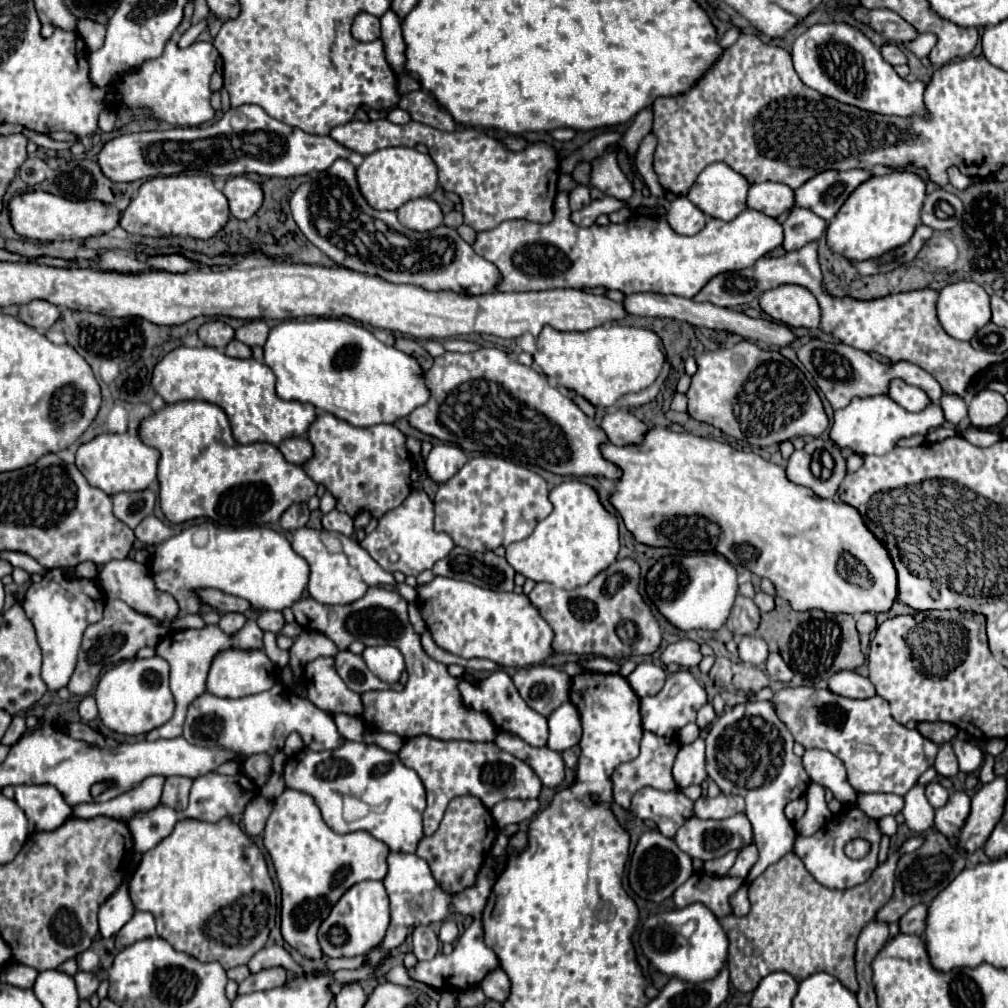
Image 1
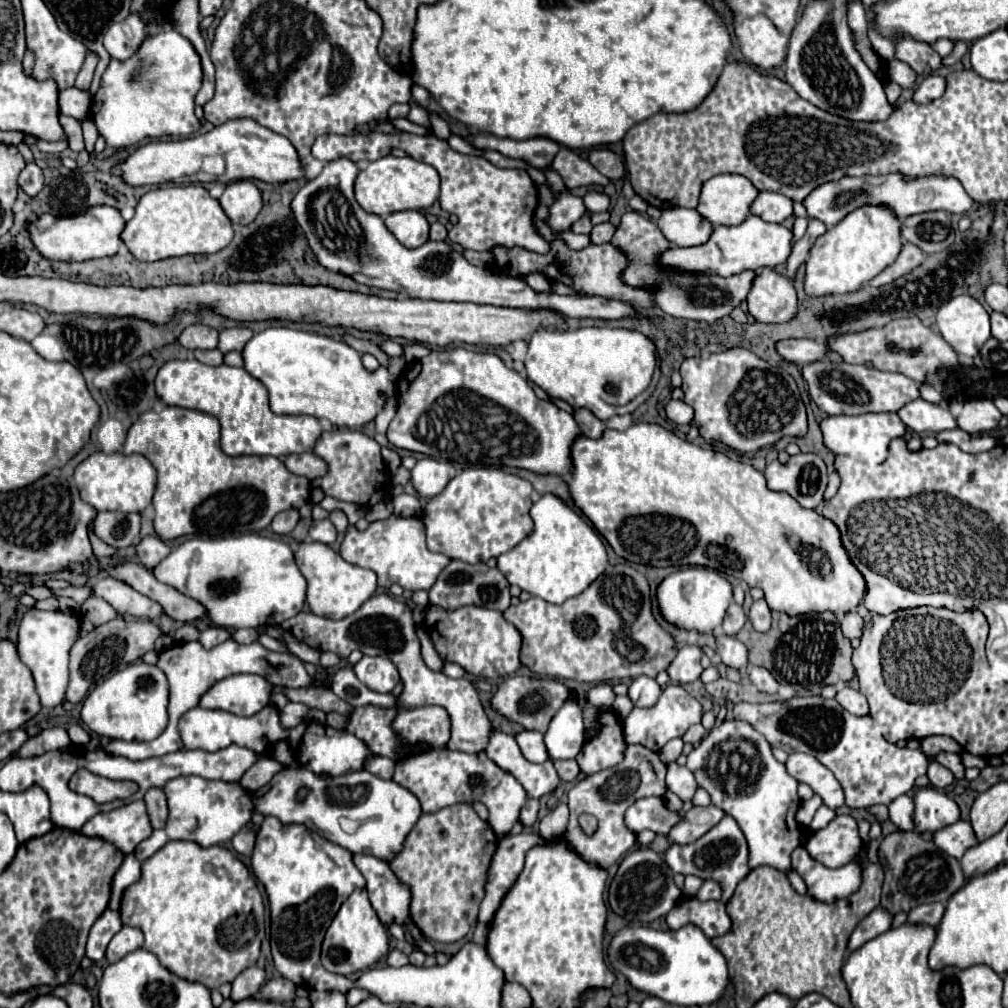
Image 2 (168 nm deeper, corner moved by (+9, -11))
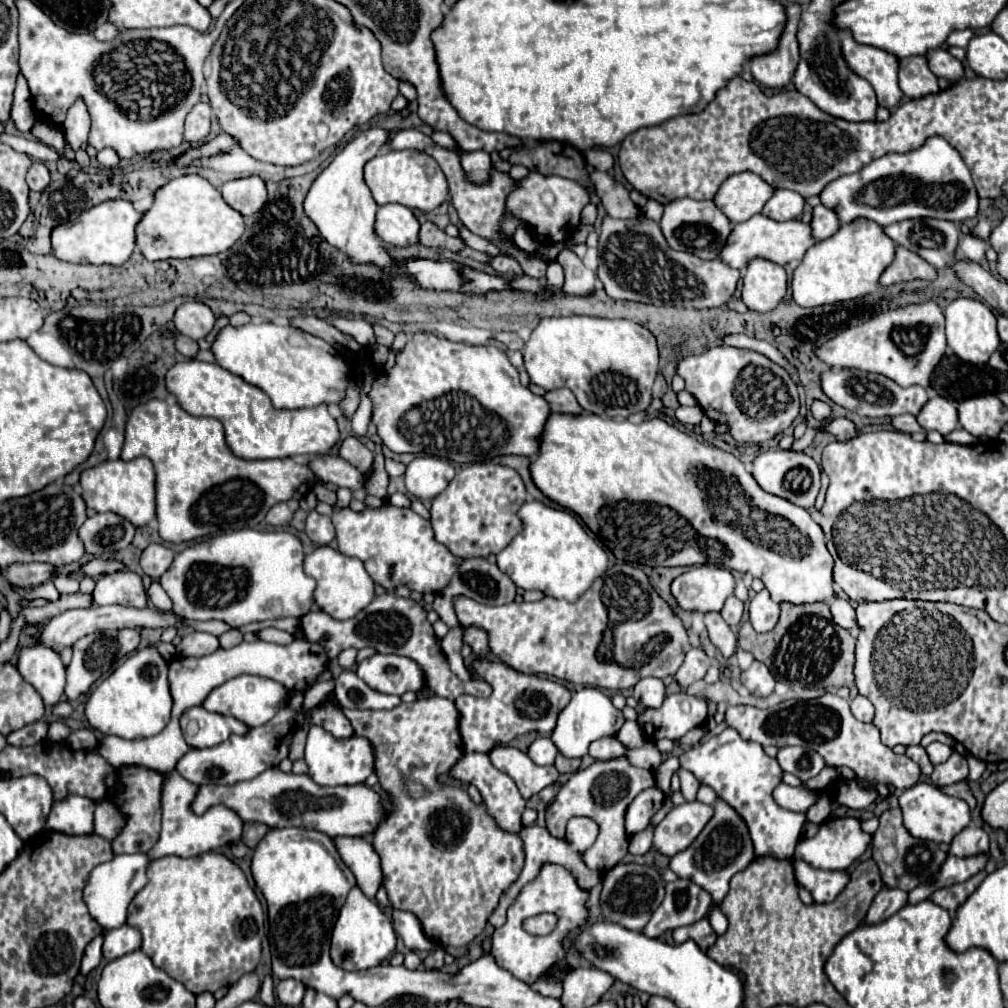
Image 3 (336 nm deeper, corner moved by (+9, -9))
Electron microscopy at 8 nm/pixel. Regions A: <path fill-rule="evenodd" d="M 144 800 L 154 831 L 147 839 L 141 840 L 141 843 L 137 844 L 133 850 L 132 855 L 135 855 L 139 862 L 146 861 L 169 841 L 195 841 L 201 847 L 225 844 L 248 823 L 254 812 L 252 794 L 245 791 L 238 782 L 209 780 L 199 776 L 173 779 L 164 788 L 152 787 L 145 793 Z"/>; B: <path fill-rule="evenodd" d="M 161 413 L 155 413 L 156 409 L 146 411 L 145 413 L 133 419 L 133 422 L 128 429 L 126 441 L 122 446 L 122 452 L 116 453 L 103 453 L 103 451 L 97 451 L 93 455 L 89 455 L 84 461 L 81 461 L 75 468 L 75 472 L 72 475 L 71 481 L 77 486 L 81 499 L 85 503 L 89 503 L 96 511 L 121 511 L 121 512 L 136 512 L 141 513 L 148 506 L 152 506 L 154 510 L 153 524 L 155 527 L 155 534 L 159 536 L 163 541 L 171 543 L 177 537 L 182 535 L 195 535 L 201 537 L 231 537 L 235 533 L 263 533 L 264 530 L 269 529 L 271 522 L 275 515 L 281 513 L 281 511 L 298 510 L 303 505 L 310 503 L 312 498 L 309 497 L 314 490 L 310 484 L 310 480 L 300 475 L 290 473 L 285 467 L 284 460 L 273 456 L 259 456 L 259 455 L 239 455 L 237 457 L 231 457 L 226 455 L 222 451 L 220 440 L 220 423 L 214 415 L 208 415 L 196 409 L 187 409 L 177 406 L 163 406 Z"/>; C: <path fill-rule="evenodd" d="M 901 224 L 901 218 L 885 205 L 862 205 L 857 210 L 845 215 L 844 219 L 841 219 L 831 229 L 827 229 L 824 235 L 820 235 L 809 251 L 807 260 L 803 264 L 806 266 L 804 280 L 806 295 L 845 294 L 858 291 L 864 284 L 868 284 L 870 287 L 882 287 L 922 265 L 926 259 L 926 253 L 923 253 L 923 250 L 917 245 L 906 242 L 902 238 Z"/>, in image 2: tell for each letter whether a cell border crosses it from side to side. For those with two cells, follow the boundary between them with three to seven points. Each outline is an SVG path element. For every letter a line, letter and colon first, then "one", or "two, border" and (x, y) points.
A: two, border (164, 788), (168, 816), (166, 823), (154, 830)
B: two, border (122, 451), (124, 454), (142, 454), (155, 469), (155, 487), (151, 504)
C: two, border (905, 241), (894, 261), (883, 268), (868, 283)

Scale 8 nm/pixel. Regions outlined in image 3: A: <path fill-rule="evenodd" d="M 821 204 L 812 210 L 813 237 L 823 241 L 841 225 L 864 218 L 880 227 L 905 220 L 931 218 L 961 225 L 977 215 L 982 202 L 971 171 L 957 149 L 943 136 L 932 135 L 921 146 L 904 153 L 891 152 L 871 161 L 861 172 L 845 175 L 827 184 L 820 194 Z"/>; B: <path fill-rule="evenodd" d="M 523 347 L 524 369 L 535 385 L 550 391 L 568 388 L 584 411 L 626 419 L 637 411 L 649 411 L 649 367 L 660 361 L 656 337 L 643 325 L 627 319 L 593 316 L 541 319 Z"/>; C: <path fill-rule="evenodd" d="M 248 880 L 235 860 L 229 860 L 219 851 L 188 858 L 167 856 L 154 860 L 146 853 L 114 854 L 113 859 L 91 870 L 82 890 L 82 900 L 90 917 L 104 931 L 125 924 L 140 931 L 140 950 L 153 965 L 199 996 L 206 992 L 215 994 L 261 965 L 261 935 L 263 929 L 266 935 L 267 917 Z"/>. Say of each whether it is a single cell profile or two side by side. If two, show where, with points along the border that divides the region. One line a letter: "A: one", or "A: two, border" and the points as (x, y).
A: two, border (821, 204), (830, 208), (836, 214), (841, 224)
B: one
C: two, border (152, 860), (146, 867), (146, 883), (128, 904), (126, 923)

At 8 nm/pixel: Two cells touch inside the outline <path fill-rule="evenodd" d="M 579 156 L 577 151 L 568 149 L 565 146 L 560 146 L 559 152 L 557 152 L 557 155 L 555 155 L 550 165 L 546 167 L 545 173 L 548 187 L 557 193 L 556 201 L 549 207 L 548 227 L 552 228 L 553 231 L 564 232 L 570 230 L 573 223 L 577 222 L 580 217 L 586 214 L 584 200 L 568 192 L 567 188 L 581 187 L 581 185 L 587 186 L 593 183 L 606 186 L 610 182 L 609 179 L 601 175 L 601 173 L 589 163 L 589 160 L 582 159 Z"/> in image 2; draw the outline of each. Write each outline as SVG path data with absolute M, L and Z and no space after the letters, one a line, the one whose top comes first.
M560 146L559 152L557 152L550 165L546 167L546 170L557 173L566 188L587 186L593 183L601 186L609 184L610 180L601 175L589 163L589 160L582 159L579 156L577 151Z
M545 171L548 187L557 193L556 201L549 207L548 227L557 232L570 230L573 223L586 214L584 200L568 192L563 180L554 171Z

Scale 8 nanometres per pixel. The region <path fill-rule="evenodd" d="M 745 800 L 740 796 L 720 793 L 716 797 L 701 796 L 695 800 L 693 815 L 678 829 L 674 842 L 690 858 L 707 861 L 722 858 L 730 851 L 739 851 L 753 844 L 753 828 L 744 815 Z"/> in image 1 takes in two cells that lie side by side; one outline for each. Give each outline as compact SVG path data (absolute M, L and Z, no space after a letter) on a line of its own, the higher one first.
M720 793L716 797L701 796L695 800L693 816L702 820L724 820L744 813L745 800L740 796Z
M744 813L735 814L730 818L724 820L702 820L693 816L689 818L686 823L678 829L674 836L674 842L678 848L690 858L699 858L699 860L707 861L716 858L722 858L730 851L739 851L745 846L753 844L753 828L750 820Z

